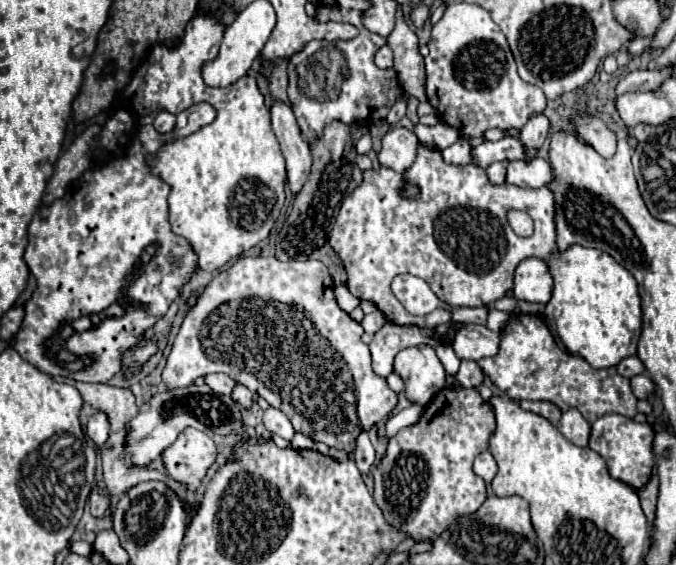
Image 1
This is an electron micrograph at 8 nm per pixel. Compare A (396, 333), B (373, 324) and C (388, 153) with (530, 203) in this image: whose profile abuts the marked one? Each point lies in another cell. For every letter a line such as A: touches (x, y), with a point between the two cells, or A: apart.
A: touches (410, 324)
B: touches (383, 314)
C: touches (406, 168)

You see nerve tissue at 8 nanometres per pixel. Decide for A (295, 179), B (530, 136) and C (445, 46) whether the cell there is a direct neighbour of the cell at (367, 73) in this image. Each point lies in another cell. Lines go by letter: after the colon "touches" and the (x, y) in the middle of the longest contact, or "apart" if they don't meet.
A: touches (298, 124)
B: apart
C: apart

